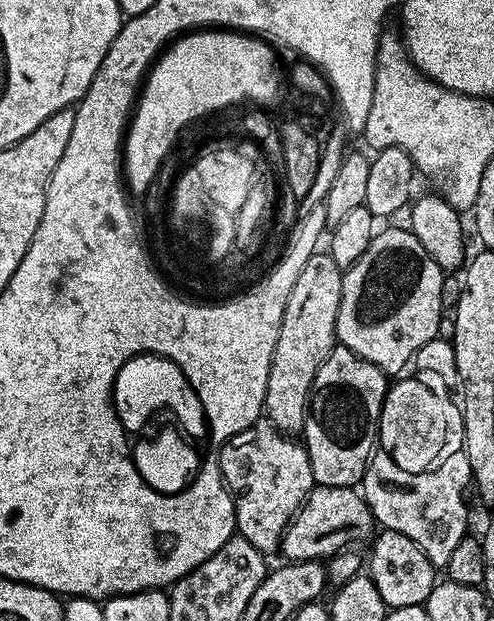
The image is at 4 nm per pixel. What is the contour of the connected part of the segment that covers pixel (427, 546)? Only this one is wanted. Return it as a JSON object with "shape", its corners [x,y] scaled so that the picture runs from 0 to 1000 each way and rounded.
{"shape":[[[917,742],[917,755],[901,749],[901,755],[877,762],[877,768],[820,768],[820,775],[779,775],[779,768],[763,768],[747,749],[727,776],[727,787],[757,841],[771,852],[824,862],[824,868],[838,871],[856,894],[864,894],[877,915],[893,919],[905,900],[913,900],[913,887],[921,887],[945,863],[947,852],[941,850],[949,845],[949,820],[941,815],[941,786],[947,789],[951,781],[953,752]]]}

